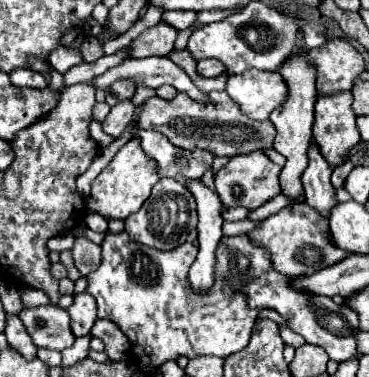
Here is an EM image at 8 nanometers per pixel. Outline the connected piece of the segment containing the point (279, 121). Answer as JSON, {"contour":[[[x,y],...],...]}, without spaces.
{"contour":[[[294,52],[294,56],[288,58],[288,62],[280,70],[280,74],[288,84],[290,96],[288,96],[286,106],[282,106],[280,110],[274,110],[270,114],[270,120],[278,130],[278,134],[274,138],[274,148],[286,158],[286,164],[280,172],[280,190],[286,198],[290,198],[290,204],[286,208],[292,208],[294,204],[300,202],[298,198],[304,194],[300,176],[308,166],[308,148],[312,146],[312,124],[314,124],[314,102],[316,102],[314,74],[316,74],[316,70],[312,70],[312,66],[308,66],[308,56],[304,52]]]}

